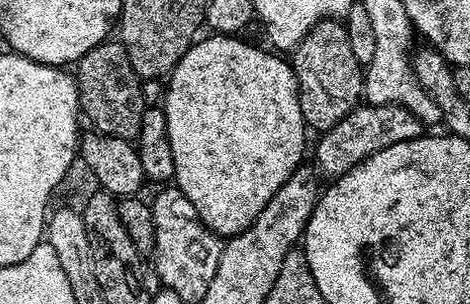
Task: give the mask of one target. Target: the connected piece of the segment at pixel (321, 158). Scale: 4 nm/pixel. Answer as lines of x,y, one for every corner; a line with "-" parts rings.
363,102
349,114
345,114
345,118
341,118
341,122
337,122
337,126
322,133
316,144
314,141
313,152
315,148
316,160
314,163
324,177
326,177
325,175
327,178
343,176
349,170
353,170
353,166
357,166
365,158
369,158
369,154
377,154
377,150
385,150
385,146
393,146
397,142
409,142
413,138
424,135
424,132
425,125
400,104

